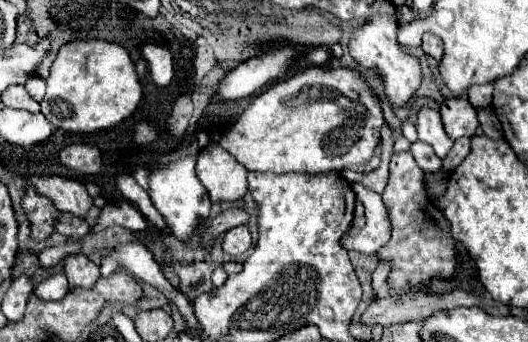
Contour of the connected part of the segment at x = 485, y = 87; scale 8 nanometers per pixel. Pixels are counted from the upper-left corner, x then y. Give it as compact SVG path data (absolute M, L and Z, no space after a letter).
M490 82L490 84L482 84L482 86L474 84L474 86L468 88L468 100L472 102L472 106L474 106L476 110L478 110L480 106L488 108L488 106L492 104L492 100L490 100L492 90L494 90L494 84L492 84L492 82Z

